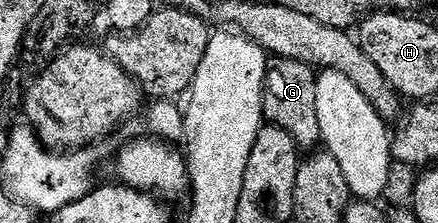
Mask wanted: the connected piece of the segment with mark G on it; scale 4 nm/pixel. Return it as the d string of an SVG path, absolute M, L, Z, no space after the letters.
M276 56L268 60L263 88L264 118L289 131L303 151L314 150L322 142L317 114L317 81L316 70L303 61Z

